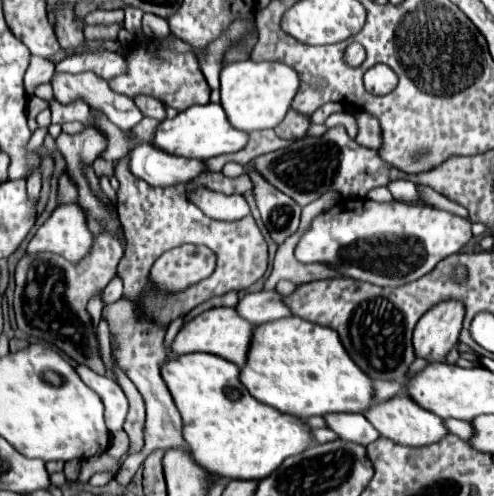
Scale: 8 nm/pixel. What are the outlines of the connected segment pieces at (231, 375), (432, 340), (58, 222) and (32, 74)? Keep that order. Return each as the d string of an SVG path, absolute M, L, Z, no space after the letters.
M182 354L160 366L172 400L182 416L182 438L204 470L226 480L262 480L284 458L312 444L310 428L294 416L258 402L238 380L240 368L214 354Z
M444 300L432 306L414 328L414 350L430 362L444 362L450 348L458 342L464 304L460 300Z
M78 204L58 206L38 228L28 244L28 252L56 252L70 262L80 262L90 250L92 234Z
M32 56L30 68L26 70L26 76L24 76L26 94L28 94L28 96L34 96L34 88L40 86L40 84L50 82L50 80L52 80L52 74L54 74L54 66L52 66L46 58Z

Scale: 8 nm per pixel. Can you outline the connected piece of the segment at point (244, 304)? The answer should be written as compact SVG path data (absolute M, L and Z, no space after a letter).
M276 290L248 292L244 298L238 300L234 310L252 324L264 324L264 322L292 316Z

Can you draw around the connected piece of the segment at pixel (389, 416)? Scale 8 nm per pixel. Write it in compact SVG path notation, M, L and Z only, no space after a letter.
M400 392L396 394L394 398L386 400L386 402L380 402L380 404L374 404L372 408L366 408L362 412L366 416L366 420L388 440L396 440L398 444L404 444L404 446L426 446L426 444L432 444L432 442L438 442L448 430L444 428L442 424L442 418L438 418L436 414L420 408L414 400L410 400L408 394Z

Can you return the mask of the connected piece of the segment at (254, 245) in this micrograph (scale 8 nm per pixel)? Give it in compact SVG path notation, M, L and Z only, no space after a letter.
M122 158L114 166L114 176L120 182L120 188L116 192L116 208L118 208L120 222L122 222L124 234L126 234L126 250L124 250L124 256L118 266L118 274L124 280L124 294L136 298L144 290L144 286L148 282L148 272L150 272L154 260L160 258L160 254L164 254L166 250L172 250L182 244L204 244L218 256L214 274L210 278L190 286L186 292L180 292L174 296L162 296L162 294L152 292L152 294L144 296L142 306L146 306L148 318L156 320L162 326L168 326L174 318L190 312L194 306L202 304L204 300L226 294L230 290L244 290L264 276L266 266L268 266L268 252L266 252L264 236L262 236L260 228L256 226L254 218L248 214L246 218L236 220L236 222L220 222L220 220L216 222L212 218L204 218L204 212L194 202L188 200L188 194L200 186L226 195L252 191L254 184L248 178L248 174L244 174L240 178L226 178L224 174L208 172L200 180L193 180L186 186L154 188L154 186L146 184L144 180L140 180L138 176L134 176L130 172L128 160Z

